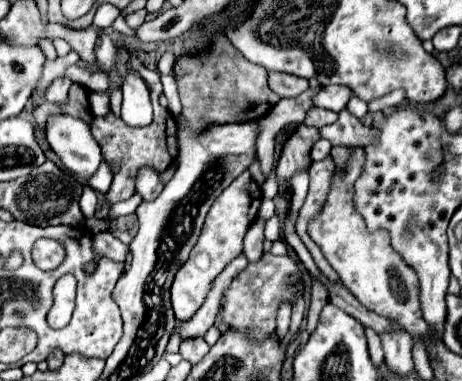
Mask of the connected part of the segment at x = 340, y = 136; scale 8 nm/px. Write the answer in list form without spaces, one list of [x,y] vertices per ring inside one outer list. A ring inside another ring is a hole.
[[[347,108],[339,112],[339,120],[331,126],[321,128],[321,136],[333,142],[335,146],[353,144],[353,146],[368,146],[377,142],[379,129],[373,126],[363,126],[359,118],[355,118]]]

